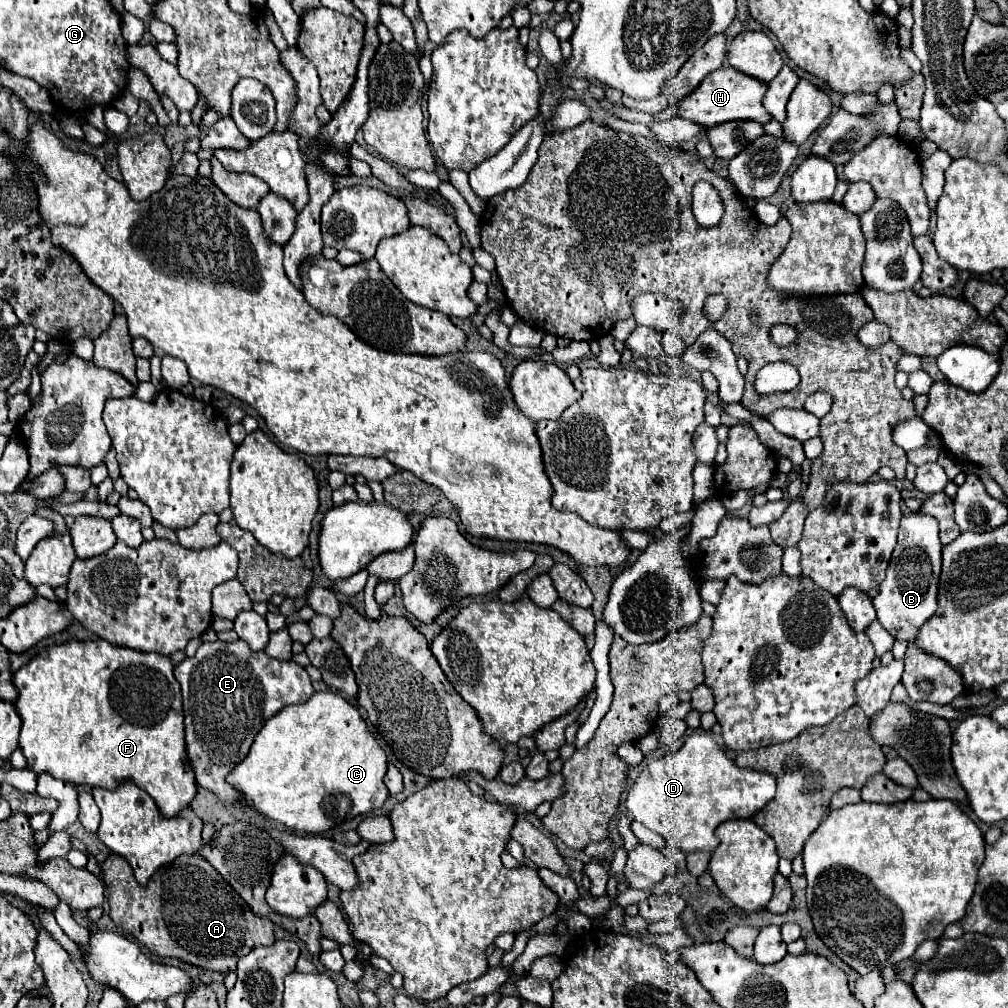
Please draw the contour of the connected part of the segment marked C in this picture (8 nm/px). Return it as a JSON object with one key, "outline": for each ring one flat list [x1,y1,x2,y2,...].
{"outline":[[315,692,305,704,295,704,295,706,285,706,283,710,279,710,277,716,269,718,267,724,261,728,261,732,257,732,257,738,253,740,253,746,249,750,249,754,239,762,239,766,235,766,231,770,231,774,225,778,239,794,243,794,243,800,247,804,251,804,259,814,263,814,265,818,269,820,275,820,279,824,283,824,285,828,293,830,293,832,305,832,305,834,321,834,321,832,327,832,331,830,333,826,339,826,341,822,345,820,351,820,355,816,361,816,361,814,369,814,373,812,375,808,381,808,383,802,387,800,389,796,389,790,387,786,383,784,383,776,385,776,385,770,387,770,387,756,385,752,381,750,381,746,377,744,375,736,367,730,367,724,363,722,359,710,349,704,345,698,341,698,339,694,335,692]]}

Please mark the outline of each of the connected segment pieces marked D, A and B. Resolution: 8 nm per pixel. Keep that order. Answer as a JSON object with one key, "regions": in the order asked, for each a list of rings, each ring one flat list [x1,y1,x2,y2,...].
{"regions":[[[691,734,685,740,685,744,675,752,668,747,657,749,649,756,645,756,641,764,632,767,628,771,627,778,627,786,620,798,620,813,626,816,631,814,633,820,641,822,655,834,663,836,665,848,669,848,671,852,683,852,683,854,713,852,717,848,715,828,723,824,725,820,751,818,757,810,761,810,775,796,775,786,777,786,775,778,767,772,757,772,757,770,735,766,735,762,725,756,725,752,719,748,719,744,709,734]],[[111,854,103,866,103,880,109,888,109,906,111,906,111,920,121,926,125,932,137,938,143,946,147,946,153,954,165,958,179,958,181,962,199,966,211,972,227,972,235,970,237,960,251,952,257,946,271,946,275,942,273,922,269,918,255,916,247,902,213,870,205,858,197,854,177,856,173,862,161,866,149,880,147,886,139,886,129,862,117,854]],[[921,512,907,514,901,518,897,538,899,540,893,550,887,576,881,582,881,590,873,598,873,604,877,610,877,620,895,640,913,642,919,634,919,628,937,610,937,590,941,576,941,542,937,520]]]}

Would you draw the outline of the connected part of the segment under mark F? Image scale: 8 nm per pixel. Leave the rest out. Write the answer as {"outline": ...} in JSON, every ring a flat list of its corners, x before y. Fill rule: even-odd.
{"outline":[[71,640,65,644,53,644,49,648,43,648,29,664,21,666,15,674,13,674,13,686,17,690,17,700,15,710,21,718,21,736,19,736,19,748,27,760,27,766,35,772,47,772,53,778,59,778,63,782,75,784,75,786,101,786,107,790,117,788,121,782,135,782,141,790,145,790,157,804,157,808,161,810,161,814,165,816,175,816,177,812,181,812,183,808,189,806,189,802,195,798,197,794,197,784,195,784,195,774,189,766,189,760,185,756,185,734,183,734,183,706,181,706,181,688,179,682,173,676,173,664,167,656,163,654,147,654,141,650,133,650,133,648,125,648,125,646,115,646,107,640]]}

